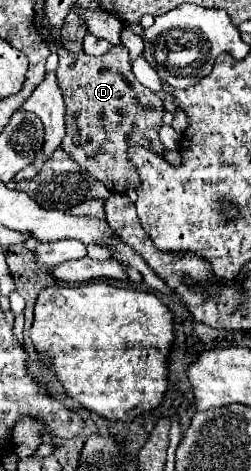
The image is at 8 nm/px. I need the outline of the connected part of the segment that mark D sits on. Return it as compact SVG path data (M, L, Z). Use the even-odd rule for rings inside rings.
M125 45L111 47L103 57L59 51L57 79L65 99L65 137L61 149L69 153L83 171L99 179L113 193L127 193L141 185L137 167L129 161L129 147L145 147L163 155L159 139L163 125L163 101L143 87L129 65Z

